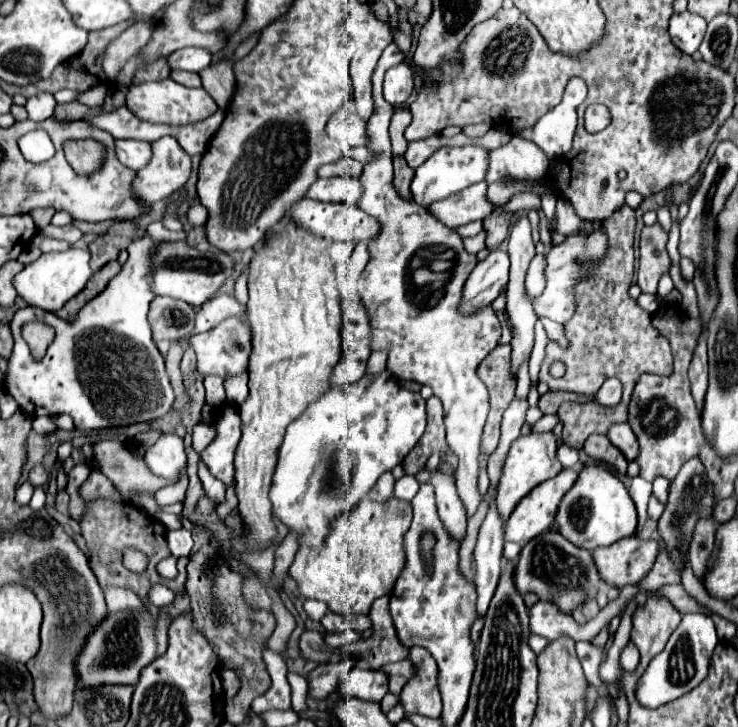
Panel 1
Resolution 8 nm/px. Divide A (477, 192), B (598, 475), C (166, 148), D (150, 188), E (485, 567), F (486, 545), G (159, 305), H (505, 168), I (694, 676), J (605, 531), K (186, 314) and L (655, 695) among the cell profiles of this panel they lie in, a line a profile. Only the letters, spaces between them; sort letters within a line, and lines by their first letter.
A
B J
C D
E F
G K
H
I L

